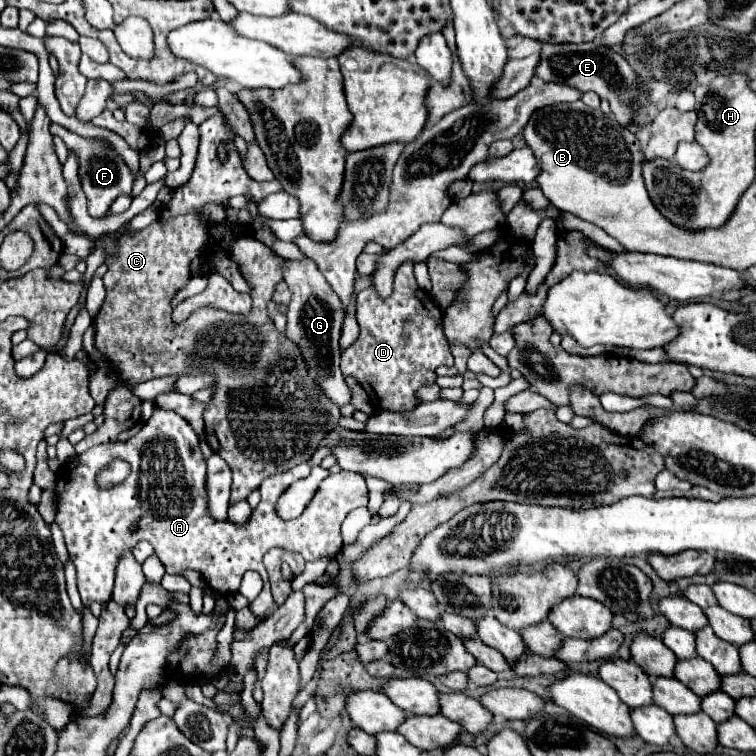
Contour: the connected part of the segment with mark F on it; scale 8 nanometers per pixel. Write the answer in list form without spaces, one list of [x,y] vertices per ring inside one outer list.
[[[51,123],[53,129],[51,133],[53,135],[59,135],[65,145],[69,147],[69,151],[77,153],[79,157],[79,175],[81,175],[81,183],[83,183],[83,189],[85,189],[85,195],[87,195],[87,205],[89,205],[89,215],[91,217],[103,217],[111,203],[119,197],[119,195],[129,195],[131,193],[131,185],[133,185],[133,175],[131,171],[127,169],[127,165],[123,163],[123,159],[109,147],[105,147],[103,141],[91,141],[91,139],[83,139],[71,131],[67,131],[65,127],[57,125],[57,123]]]

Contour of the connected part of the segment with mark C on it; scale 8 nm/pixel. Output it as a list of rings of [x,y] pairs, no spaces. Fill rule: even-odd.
[[[185,215],[185,217],[171,217],[165,225],[159,221],[153,221],[149,227],[131,231],[129,225],[123,227],[123,233],[119,235],[105,235],[97,238],[105,248],[108,271],[105,273],[105,301],[101,305],[101,311],[97,313],[93,325],[95,325],[95,347],[107,357],[109,367],[119,377],[119,383],[104,402],[103,425],[97,427],[95,433],[87,435],[83,441],[75,445],[77,453],[83,453],[91,449],[93,445],[109,445],[117,441],[117,435],[121,431],[131,429],[141,419],[141,399],[133,395],[131,387],[139,381],[147,381],[153,377],[167,377],[167,375],[203,375],[205,365],[215,365],[217,373],[217,391],[211,399],[207,411],[205,411],[205,435],[211,449],[221,455],[231,471],[233,471],[233,487],[231,487],[231,505],[233,501],[243,501],[249,497],[251,491],[255,491],[263,479],[269,475],[287,471],[303,461],[309,461],[313,451],[319,447],[323,435],[331,431],[339,421],[339,407],[333,405],[321,389],[311,383],[307,377],[307,367],[301,359],[299,349],[283,335],[279,335],[273,327],[273,323],[267,317],[267,303],[273,297],[273,283],[279,283],[283,279],[283,265],[285,259],[277,257],[267,249],[263,243],[255,239],[239,239],[239,269],[243,277],[251,283],[253,291],[253,309],[247,317],[231,315],[221,309],[201,307],[197,309],[189,321],[183,321],[181,325],[175,325],[171,321],[171,297],[187,283],[191,277],[189,263],[193,257],[201,255],[201,251],[207,245],[207,225],[205,219],[199,215]],[[241,251],[263,251],[263,263],[257,257],[257,267],[253,269],[251,255],[243,255]]]

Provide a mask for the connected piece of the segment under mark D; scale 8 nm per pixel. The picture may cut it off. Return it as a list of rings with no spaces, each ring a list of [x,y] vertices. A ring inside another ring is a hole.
[[[401,263],[395,273],[393,293],[387,299],[377,297],[373,285],[357,295],[359,337],[341,353],[343,377],[355,377],[365,391],[371,391],[369,399],[379,409],[415,409],[419,405],[415,393],[435,383],[435,369],[439,365],[453,365],[453,355],[441,329],[441,313],[431,295],[419,289],[413,277],[413,263]]]

